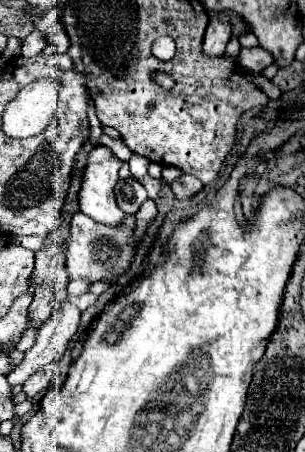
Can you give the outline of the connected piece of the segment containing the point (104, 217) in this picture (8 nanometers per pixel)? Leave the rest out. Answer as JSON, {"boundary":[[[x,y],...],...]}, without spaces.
{"boundary":[[[98,146],[88,156],[88,166],[84,172],[82,188],[78,192],[80,210],[92,220],[118,226],[126,220],[126,212],[122,212],[114,198],[114,184],[118,182],[120,160],[112,154],[110,148]]]}

